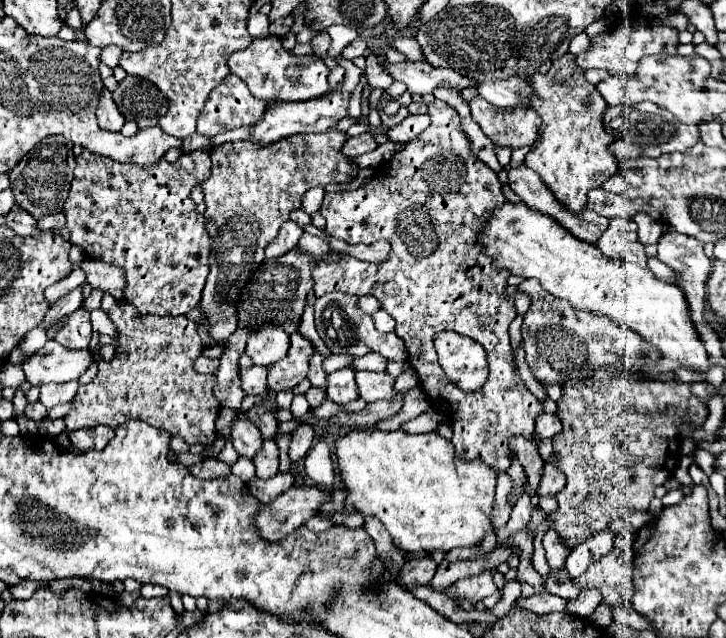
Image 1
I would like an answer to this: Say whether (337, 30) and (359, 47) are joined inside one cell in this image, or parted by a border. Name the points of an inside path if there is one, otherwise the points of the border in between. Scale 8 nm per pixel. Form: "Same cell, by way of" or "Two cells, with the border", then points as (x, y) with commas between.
Two cells, with the border (342, 54), (342, 51), (346, 48), (346, 45), (349, 45), (350, 43), (352, 43), (352, 41), (354, 41), (354, 39), (360, 37)

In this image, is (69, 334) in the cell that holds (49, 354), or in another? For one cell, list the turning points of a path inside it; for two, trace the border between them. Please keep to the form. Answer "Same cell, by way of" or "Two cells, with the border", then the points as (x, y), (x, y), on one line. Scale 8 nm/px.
Two cells, with the border (68, 315), (68, 323), (56, 333), (54, 339), (68, 349), (82, 350), (88, 348)

